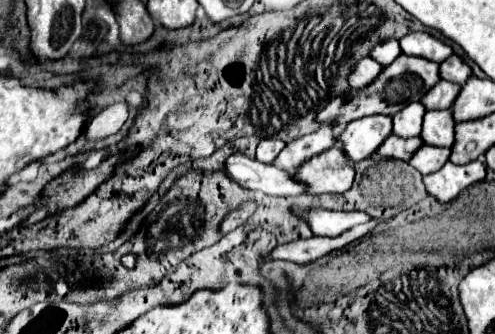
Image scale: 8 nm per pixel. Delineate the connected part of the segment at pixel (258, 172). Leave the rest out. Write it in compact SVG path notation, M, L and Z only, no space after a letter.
M240 153L228 157L226 173L240 183L240 187L248 187L266 195L300 195L308 191L308 185L298 181L294 173L260 163L256 159L248 159Z

